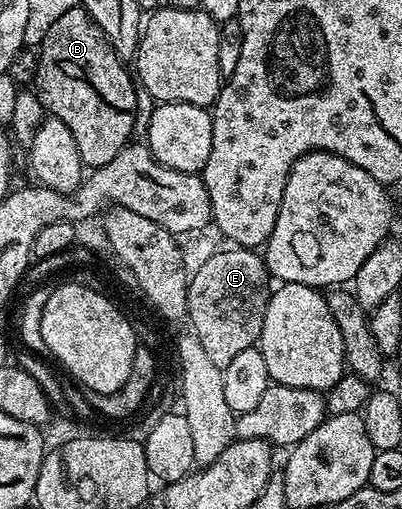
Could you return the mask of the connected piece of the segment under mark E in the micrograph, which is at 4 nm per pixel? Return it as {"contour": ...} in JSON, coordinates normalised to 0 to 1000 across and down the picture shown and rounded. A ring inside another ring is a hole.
{"contour":[[[565,483],[547,499],[517,507],[507,523],[480,528],[463,560],[460,627],[473,629],[475,640],[483,642],[475,644],[478,658],[495,668],[525,711],[542,723],[565,723],[587,695],[634,682],[649,670],[662,597],[672,591],[674,572],[677,544],[662,532],[662,513],[629,487]]]}

